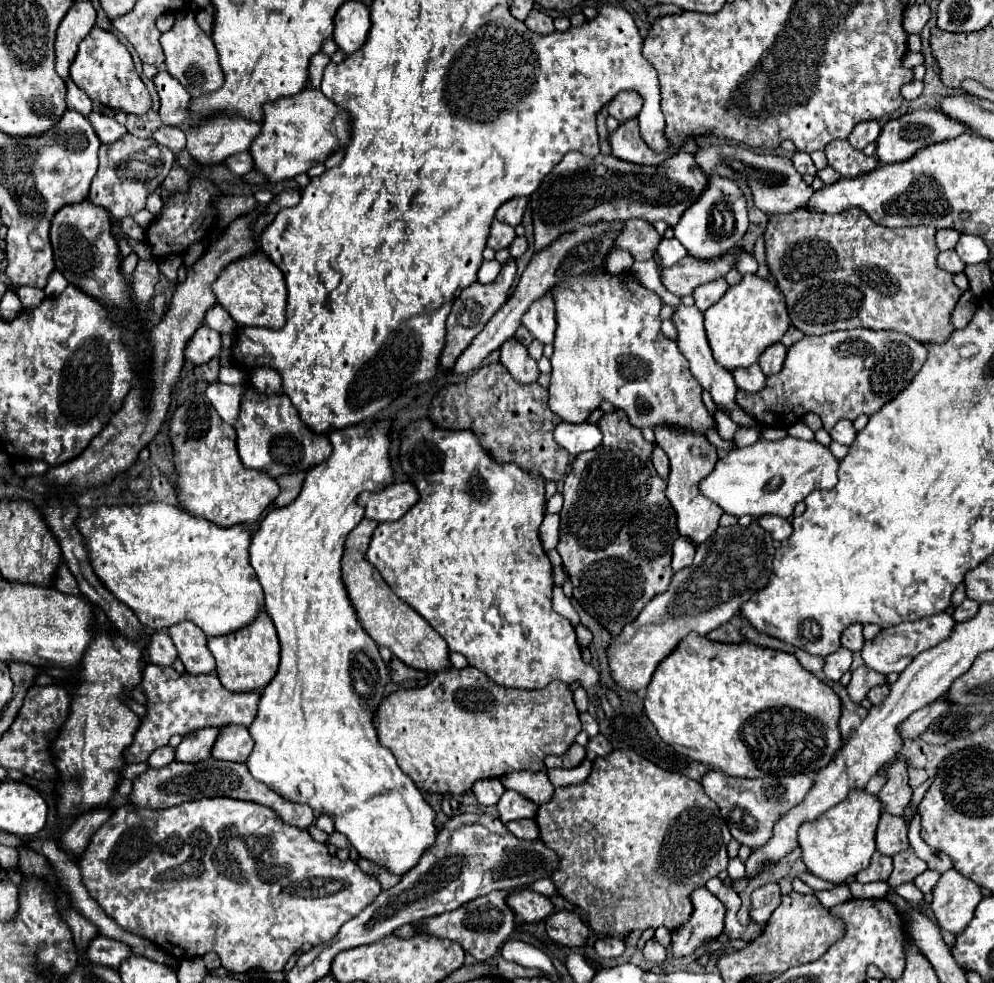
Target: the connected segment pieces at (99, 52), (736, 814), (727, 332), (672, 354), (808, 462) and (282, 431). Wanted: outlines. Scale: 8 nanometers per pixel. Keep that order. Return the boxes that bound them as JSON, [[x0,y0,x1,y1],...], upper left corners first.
[[70,26,150,114],[702,770,812,846],[704,274,790,370],[548,270,716,436],[698,436,838,520],[236,388,332,478]]

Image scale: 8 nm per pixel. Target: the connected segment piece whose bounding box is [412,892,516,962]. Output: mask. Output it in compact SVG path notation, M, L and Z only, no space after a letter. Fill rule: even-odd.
M492 892L486 894L484 898L476 898L456 908L454 912L424 918L420 922L414 922L412 926L416 934L434 934L436 938L458 942L464 948L464 952L472 954L478 962L486 962L500 950L500 946L510 938L510 934L516 928L516 914L508 906L508 894L510 892Z

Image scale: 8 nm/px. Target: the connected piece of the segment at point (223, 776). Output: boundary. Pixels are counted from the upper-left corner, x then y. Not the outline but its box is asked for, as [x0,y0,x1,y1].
[130,758,314,828]

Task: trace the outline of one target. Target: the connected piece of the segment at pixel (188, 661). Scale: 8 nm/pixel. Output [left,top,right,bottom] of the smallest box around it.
[168,622,216,674]

